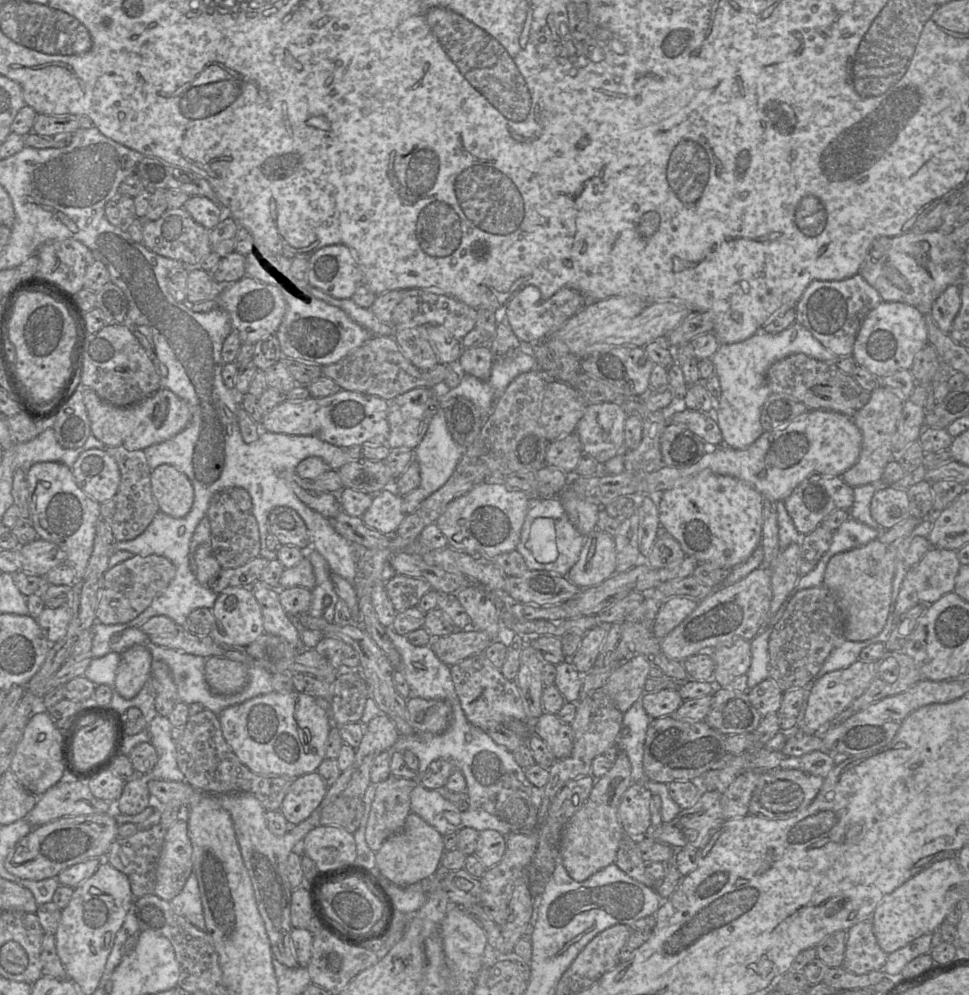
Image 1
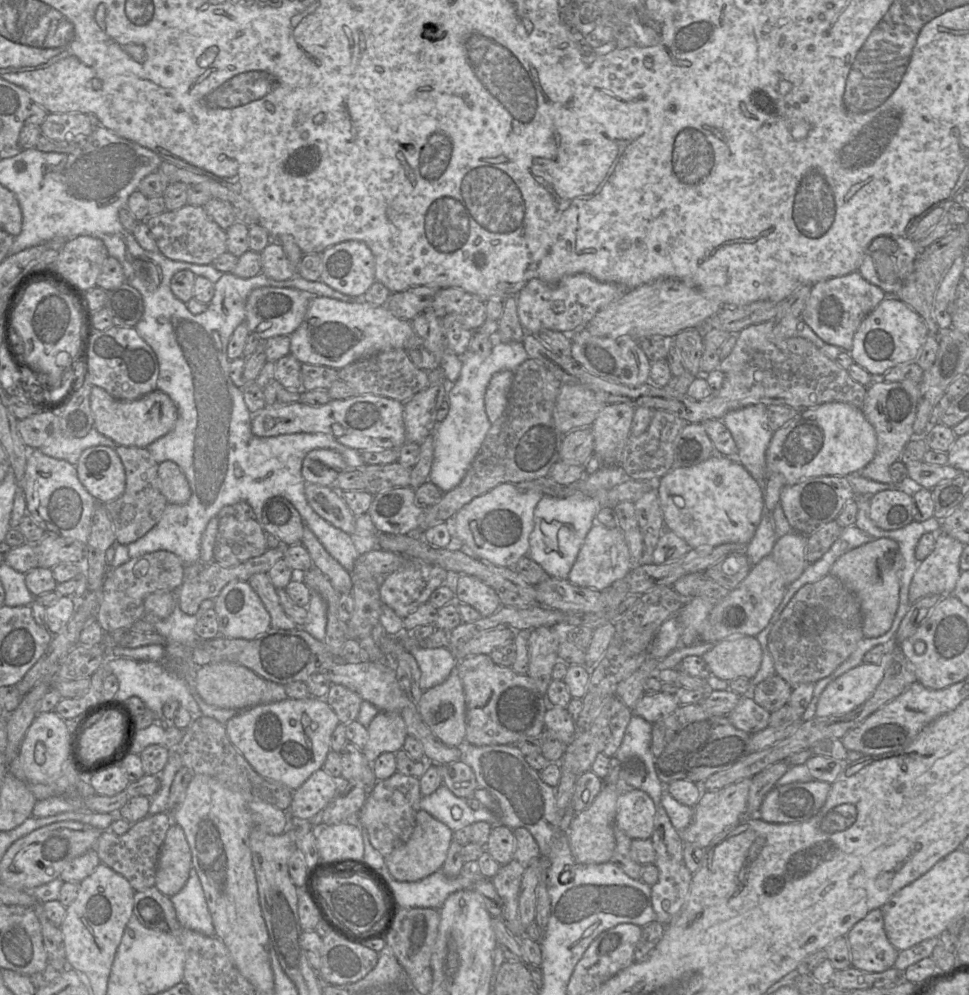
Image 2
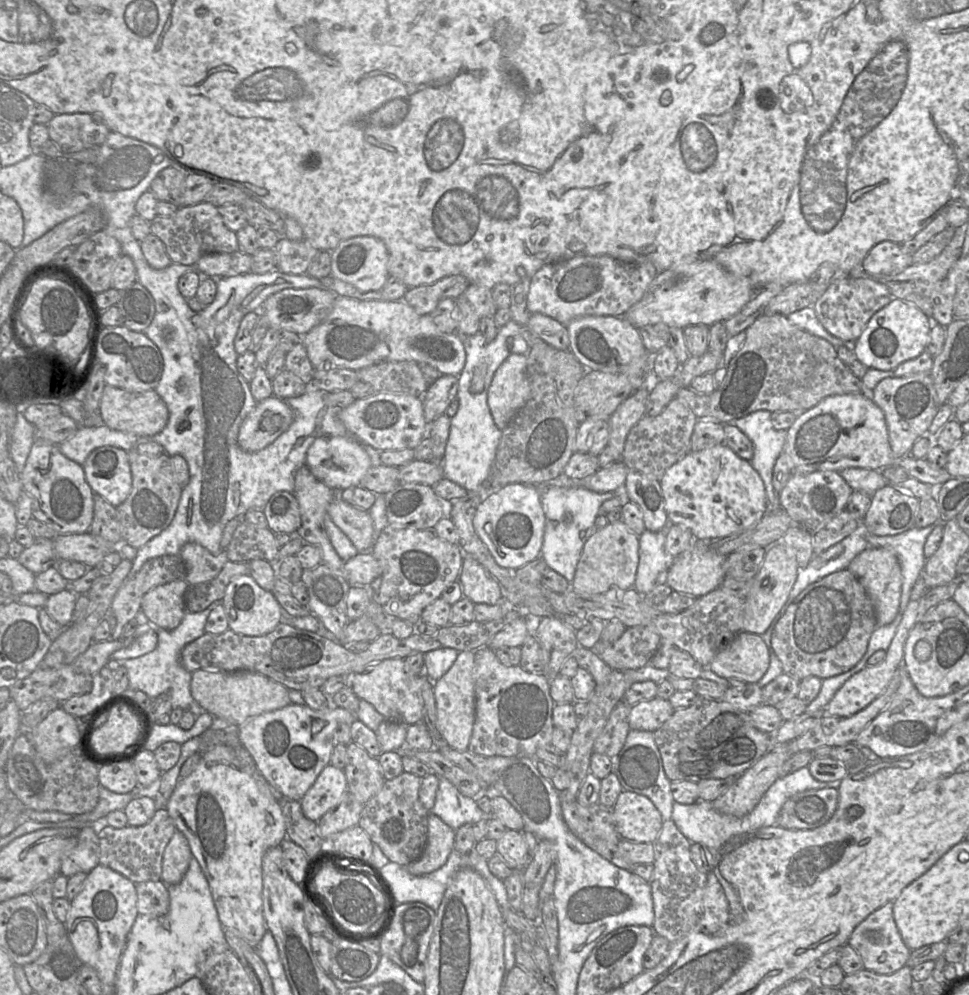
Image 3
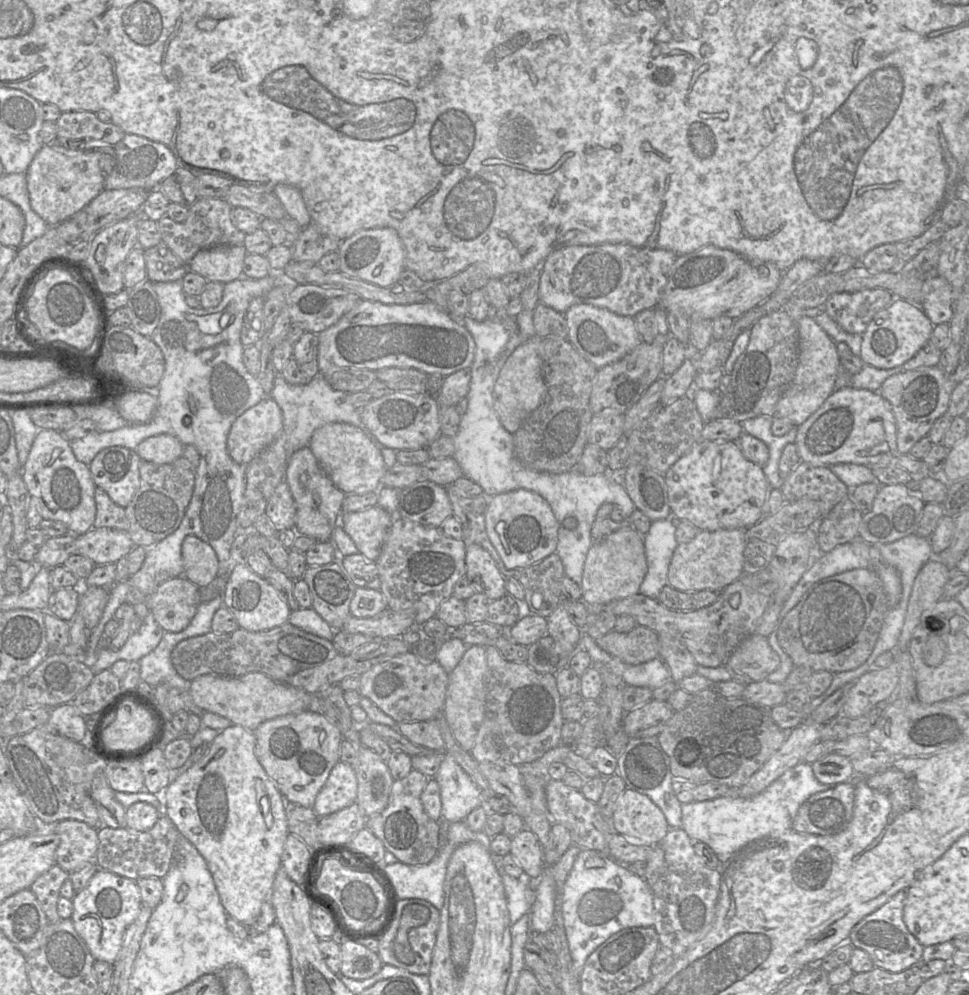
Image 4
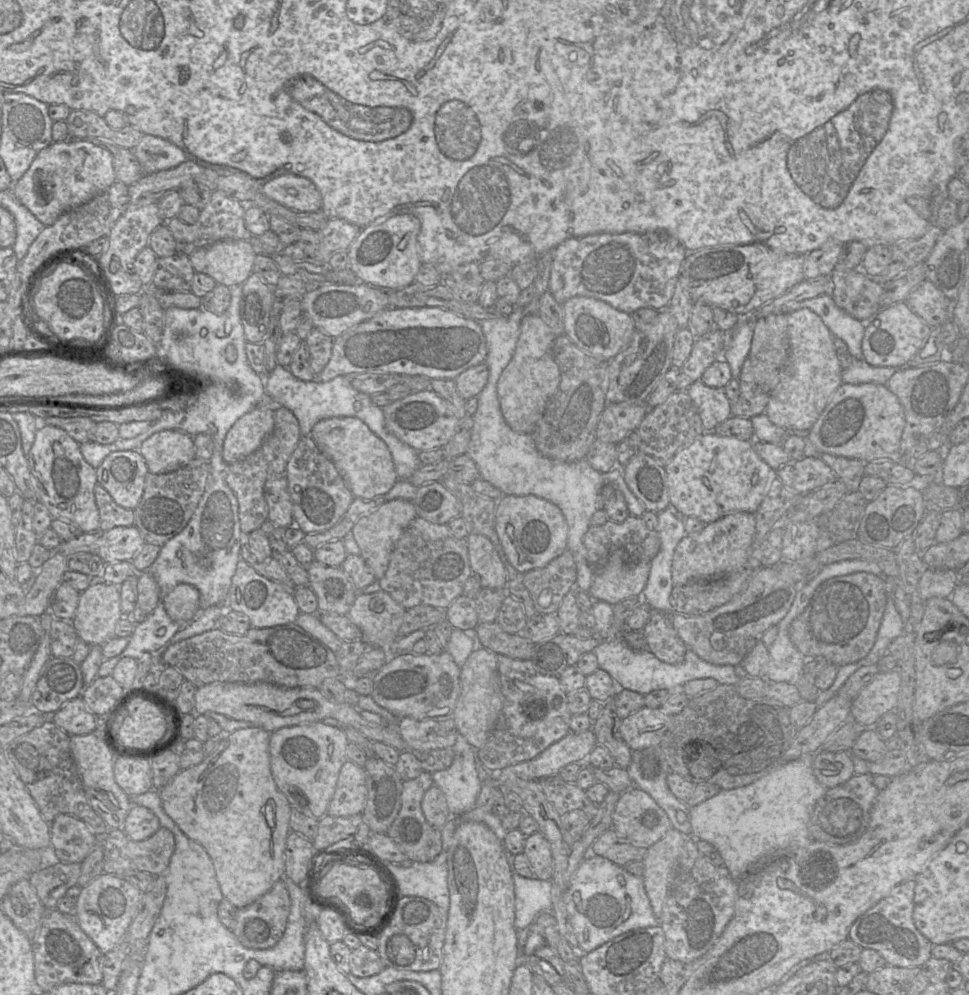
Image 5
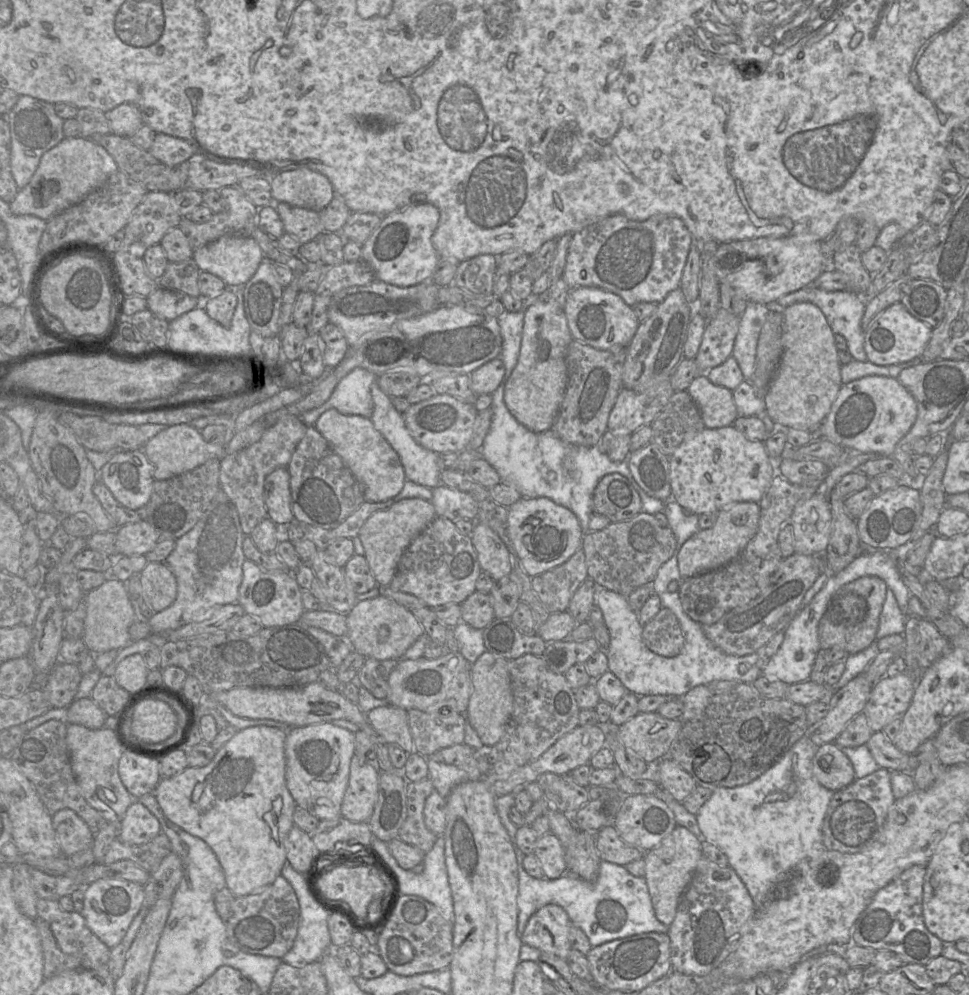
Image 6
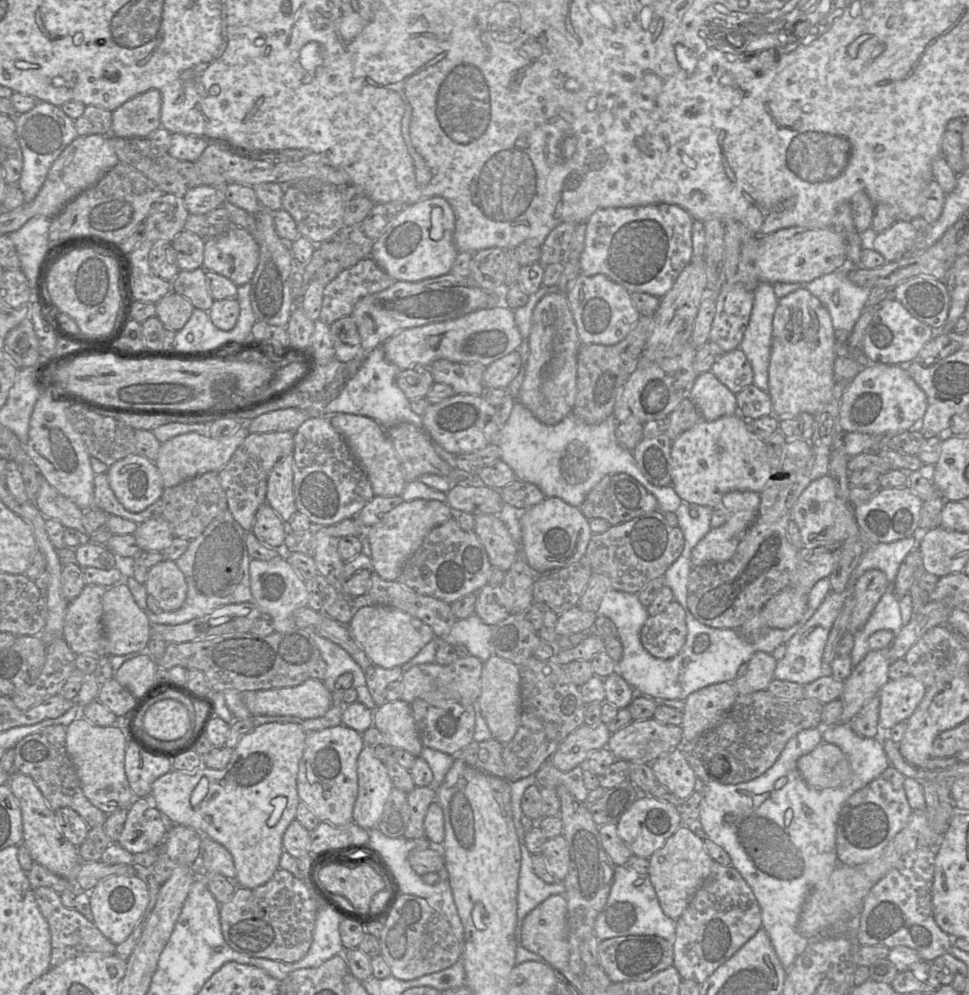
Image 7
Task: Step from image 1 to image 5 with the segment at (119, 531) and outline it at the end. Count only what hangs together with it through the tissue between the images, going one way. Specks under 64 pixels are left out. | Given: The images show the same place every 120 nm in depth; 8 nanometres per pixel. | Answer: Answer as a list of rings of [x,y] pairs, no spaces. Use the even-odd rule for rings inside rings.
[[[196,457],[174,471],[147,473],[143,495],[133,510],[134,526],[146,543],[162,546],[186,527],[204,494],[209,474],[210,461]]]

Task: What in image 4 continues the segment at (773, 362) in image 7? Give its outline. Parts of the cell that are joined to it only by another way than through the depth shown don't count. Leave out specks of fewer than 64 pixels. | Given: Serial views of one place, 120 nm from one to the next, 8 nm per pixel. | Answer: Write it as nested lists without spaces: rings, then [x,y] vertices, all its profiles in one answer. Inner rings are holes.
[[[811,317],[797,321],[799,334],[799,362],[795,376],[775,408],[774,417],[785,418],[794,427],[800,426],[835,390],[835,381],[840,368],[836,342]]]

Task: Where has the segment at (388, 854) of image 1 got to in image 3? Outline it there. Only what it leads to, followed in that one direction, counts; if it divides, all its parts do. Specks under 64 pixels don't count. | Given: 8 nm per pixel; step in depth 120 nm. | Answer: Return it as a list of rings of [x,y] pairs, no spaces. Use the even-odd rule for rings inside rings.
[[[430,812],[426,846],[418,859],[403,867],[414,876],[422,876],[438,870],[454,850],[454,841],[455,830]]]

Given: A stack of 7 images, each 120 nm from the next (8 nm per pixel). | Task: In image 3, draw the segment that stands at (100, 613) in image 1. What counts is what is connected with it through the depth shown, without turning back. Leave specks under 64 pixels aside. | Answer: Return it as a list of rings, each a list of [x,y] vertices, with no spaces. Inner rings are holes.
[[[164,555],[147,560],[133,576],[127,577],[116,592],[110,610],[116,618],[111,638],[118,640],[124,625],[141,609],[142,597],[156,586],[185,579],[185,565],[178,555]]]

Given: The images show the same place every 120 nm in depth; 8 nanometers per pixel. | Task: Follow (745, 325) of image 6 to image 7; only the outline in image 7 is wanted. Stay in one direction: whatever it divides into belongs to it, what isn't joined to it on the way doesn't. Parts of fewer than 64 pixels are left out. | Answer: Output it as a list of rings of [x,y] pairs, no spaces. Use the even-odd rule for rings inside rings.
[[[760,282],[754,291],[754,305],[748,327],[739,348],[753,370],[753,385],[768,393],[768,370],[771,356],[773,319],[779,299],[774,286]]]

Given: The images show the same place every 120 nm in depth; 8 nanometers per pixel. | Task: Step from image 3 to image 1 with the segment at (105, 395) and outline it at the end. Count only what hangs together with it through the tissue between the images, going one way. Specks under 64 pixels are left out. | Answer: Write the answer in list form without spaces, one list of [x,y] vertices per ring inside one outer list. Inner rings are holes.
[[[83,386],[83,402],[90,421],[91,433],[108,447],[122,446],[129,451],[164,442],[187,427],[191,420],[188,404],[167,388],[126,407],[117,407],[103,400],[90,387]]]

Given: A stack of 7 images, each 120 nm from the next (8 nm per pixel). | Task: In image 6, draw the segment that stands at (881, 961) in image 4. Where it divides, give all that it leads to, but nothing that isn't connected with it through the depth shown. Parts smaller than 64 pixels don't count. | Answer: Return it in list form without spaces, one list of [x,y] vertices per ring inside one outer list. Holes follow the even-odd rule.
[[[913,865],[877,891],[854,924],[852,943],[876,951],[893,951],[901,957],[904,964],[926,965],[931,959],[941,955],[945,944],[927,929],[923,918],[925,874],[926,866]]]

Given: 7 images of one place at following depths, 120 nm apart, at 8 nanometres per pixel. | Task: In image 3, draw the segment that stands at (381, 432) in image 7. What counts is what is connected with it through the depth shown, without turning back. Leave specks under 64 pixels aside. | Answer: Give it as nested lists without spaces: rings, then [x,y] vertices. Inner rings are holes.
[[[334,436],[315,439],[307,451],[305,465],[318,480],[334,491],[360,486],[365,474],[373,466],[370,456],[358,442]]]

